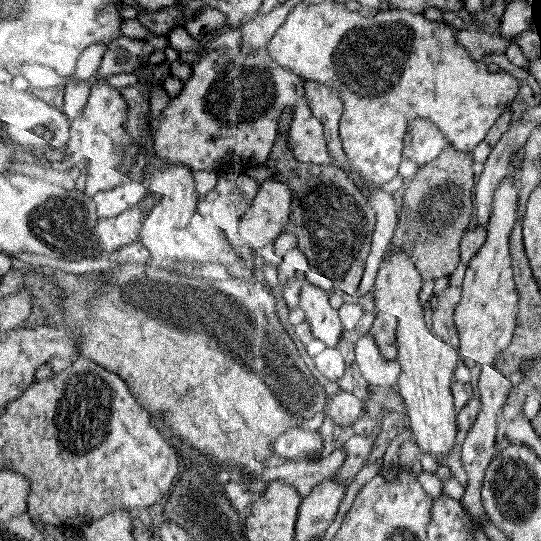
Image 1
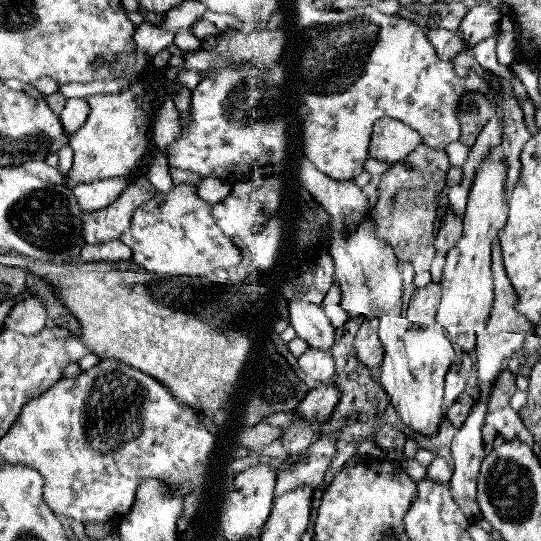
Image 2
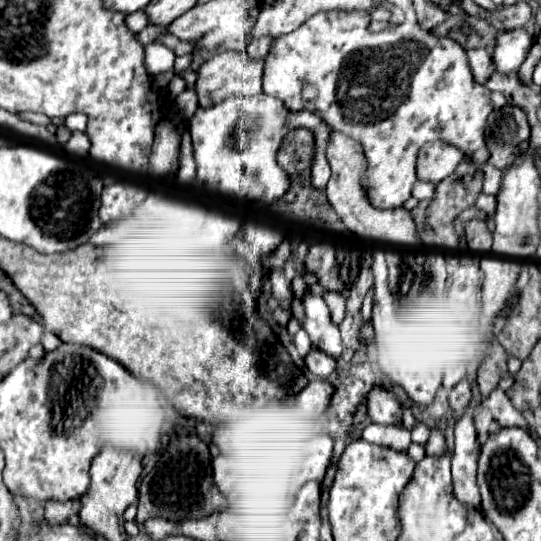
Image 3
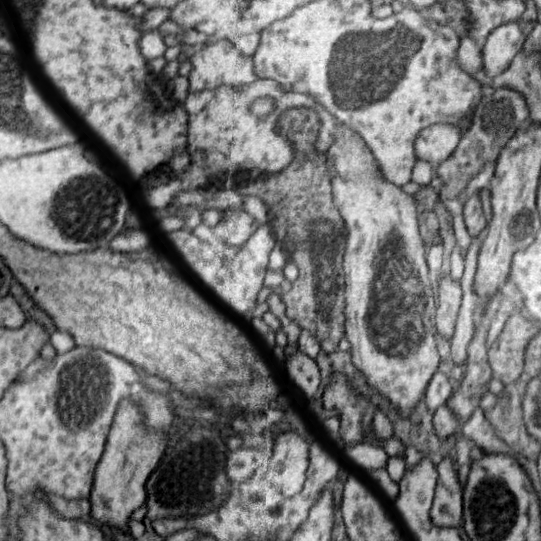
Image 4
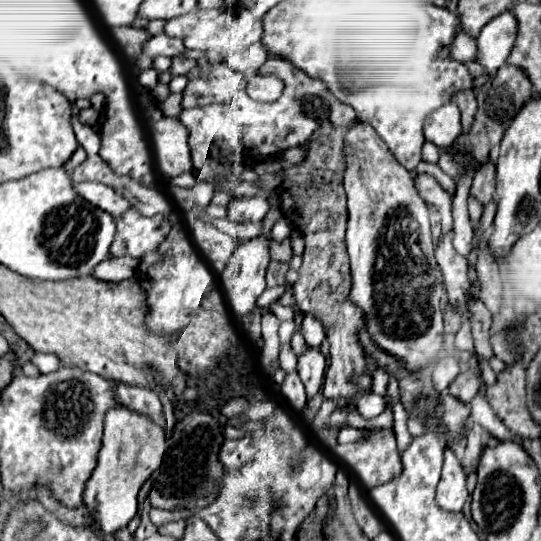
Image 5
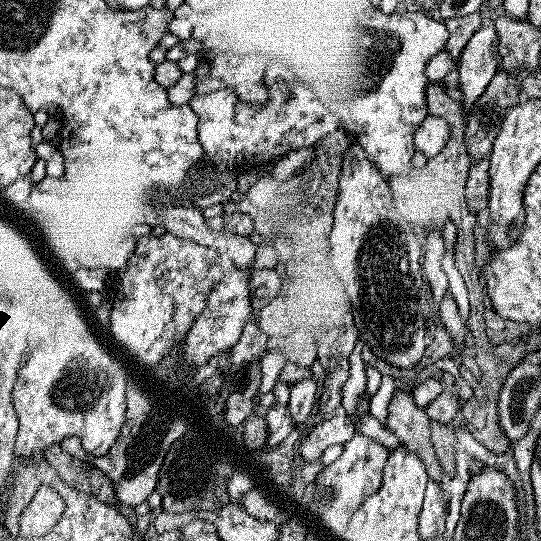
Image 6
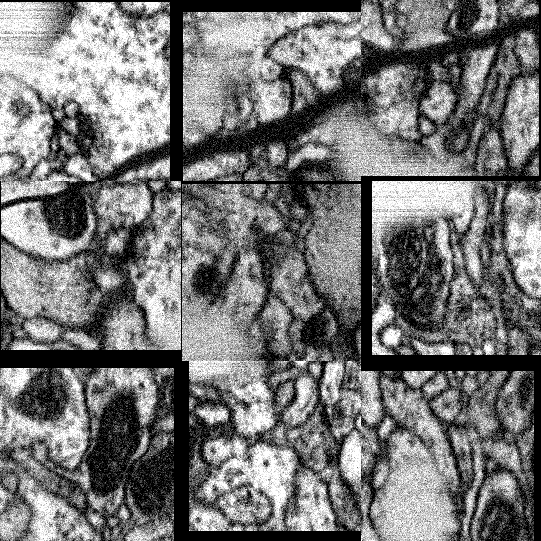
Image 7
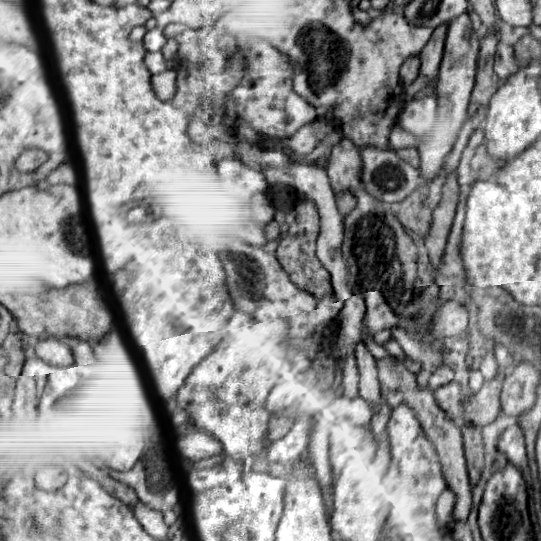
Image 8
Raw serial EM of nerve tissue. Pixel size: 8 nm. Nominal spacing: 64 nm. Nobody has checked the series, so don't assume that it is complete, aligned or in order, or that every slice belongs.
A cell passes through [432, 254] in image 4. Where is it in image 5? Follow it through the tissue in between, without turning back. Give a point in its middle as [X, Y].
[431, 191]

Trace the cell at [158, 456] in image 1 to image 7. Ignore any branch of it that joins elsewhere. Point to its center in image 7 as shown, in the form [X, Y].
[32, 401]

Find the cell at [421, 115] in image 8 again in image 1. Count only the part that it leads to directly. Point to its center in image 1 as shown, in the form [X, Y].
[424, 141]

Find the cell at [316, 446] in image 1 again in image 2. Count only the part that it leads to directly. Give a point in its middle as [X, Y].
[254, 438]

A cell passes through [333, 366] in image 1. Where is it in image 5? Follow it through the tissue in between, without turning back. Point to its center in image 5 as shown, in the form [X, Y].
[292, 389]

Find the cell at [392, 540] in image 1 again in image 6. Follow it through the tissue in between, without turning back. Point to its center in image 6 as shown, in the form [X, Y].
[357, 475]

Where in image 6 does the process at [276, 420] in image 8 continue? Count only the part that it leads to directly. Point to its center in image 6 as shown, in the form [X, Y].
[255, 436]

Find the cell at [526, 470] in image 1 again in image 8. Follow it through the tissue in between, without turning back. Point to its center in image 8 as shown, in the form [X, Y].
[503, 519]

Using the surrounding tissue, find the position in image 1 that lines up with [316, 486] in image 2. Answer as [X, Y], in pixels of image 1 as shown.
[337, 493]

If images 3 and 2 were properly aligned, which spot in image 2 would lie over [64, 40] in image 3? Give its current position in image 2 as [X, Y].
[62, 14]

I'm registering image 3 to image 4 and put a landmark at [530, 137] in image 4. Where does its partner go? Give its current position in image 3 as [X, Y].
[534, 148]

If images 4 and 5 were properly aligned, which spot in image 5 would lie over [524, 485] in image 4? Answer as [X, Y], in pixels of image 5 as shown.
[531, 468]

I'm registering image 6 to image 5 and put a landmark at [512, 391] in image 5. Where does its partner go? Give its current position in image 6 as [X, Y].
[493, 412]

